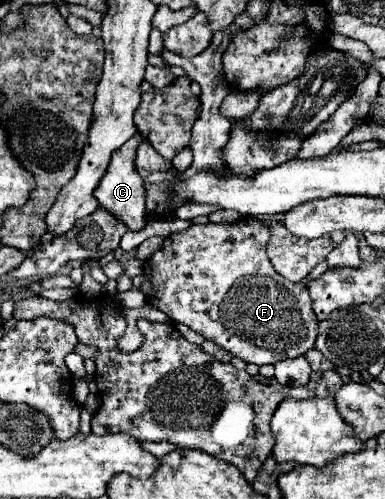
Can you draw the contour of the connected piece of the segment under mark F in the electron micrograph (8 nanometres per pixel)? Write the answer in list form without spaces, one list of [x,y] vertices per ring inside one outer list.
[[[244,218],[240,224],[194,224],[184,232],[168,236],[162,248],[144,262],[144,284],[140,290],[146,302],[162,310],[168,318],[186,324],[244,362],[262,366],[304,356],[314,348],[318,336],[318,320],[312,312],[310,294],[304,284],[294,284],[278,276],[266,256],[266,240],[268,230],[256,218]]]

